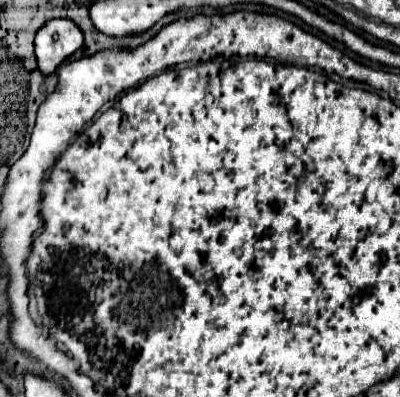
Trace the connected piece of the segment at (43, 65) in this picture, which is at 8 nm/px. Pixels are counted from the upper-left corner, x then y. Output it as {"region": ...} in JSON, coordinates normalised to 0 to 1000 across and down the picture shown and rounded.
{"region":[[[128,45],[118,50],[88,91],[88,136],[98,176],[108,186],[138,181],[138,171],[208,116],[208,81],[183,50]]]}

